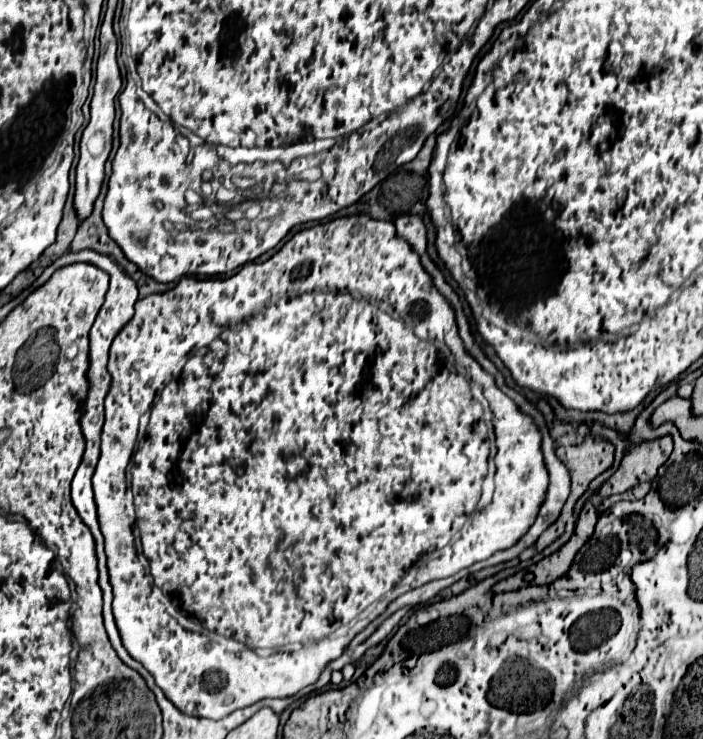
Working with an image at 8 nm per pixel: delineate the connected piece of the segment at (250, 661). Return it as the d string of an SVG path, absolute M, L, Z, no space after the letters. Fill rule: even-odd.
M348 215L348 217L338 217L338 219L332 219L332 221L328 221L328 223L322 223L322 225L314 225L314 227L310 227L310 229L302 229L302 231L298 231L298 233L296 233L296 235L294 235L294 237L292 237L292 239L290 239L290 241L288 241L288 243L286 243L286 245L284 245L284 247L282 247L282 249L280 249L280 251L278 251L278 253L274 253L274 255L272 255L272 257L270 257L270 259L268 259L268 261L264 261L264 263L252 263L252 265L244 265L244 267L242 267L242 269L240 269L240 271L238 271L238 273L236 273L236 275L232 275L232 277L230 277L230 279L224 279L224 281L216 281L216 279L182 279L182 281L180 281L180 283L178 283L178 285L176 285L176 287L174 287L174 289L170 289L170 291L166 291L166 293L164 293L164 297L166 297L166 299L164 299L164 303L162 303L162 293L154 293L154 295L148 295L148 297L144 297L144 299L140 299L140 301L138 301L138 305L136 305L136 313L134 313L134 317L132 317L132 321L130 321L130 325L126 325L126 329L122 329L122 333L118 333L118 337L116 337L116 339L114 339L114 343L112 343L112 347L110 347L110 361L108 361L108 371L110 371L110 375L112 375L112 383L110 383L110 391L108 391L108 395L106 395L106 423L104 423L104 429L102 429L102 447L100 447L100 461L98 461L98 467L96 467L96 471L94 471L94 481L92 481L92 489L94 489L94 497L96 497L96 503L98 503L98 521L100 521L100 531L102 531L102 535L104 535L104 543L106 543L106 557L108 557L108 571L110 571L110 585L112 585L112 591L114 591L114 601L112 601L112 609L114 609L114 619L116 619L116 627L118 627L118 631L120 631L120 637L122 637L122 643L124 643L124 647L126 647L126 649L128 649L128 653L130 653L130 655L132 655L132 657L134 657L134 659L138 659L138 661L140 661L140 663L142 663L142 665L144 665L144 667L146 667L146 669L148 669L148 671L150 671L150 673L152 673L152 677L154 677L154 679L156 679L156 685L158 685L158 687L160 687L160 689L162 689L162 691L164 691L164 695L166 695L166 697L168 697L168 699L170 699L170 701L172 701L172 703L174 703L174 707L176 707L176 709L178 709L178 711L182 711L182 713L186 713L186 715L194 715L194 717L206 717L206 719L222 719L222 717L226 717L226 715L230 715L230 713L234 713L234 711L238 711L238 709L244 709L244 707L248 707L248 705L254 705L254 703L258 703L258 701L262 701L262 699L270 699L270 697L280 697L280 699L282 699L282 697L292 697L292 695L296 695L296 693L298 693L298 691L300 691L300 689L304 689L304 687L308 687L308 685L312 685L312 683L316 683L316 681L318 681L318 679L320 679L320 673L322 673L322 671L324 671L324 667L326 667L326 665L328 665L328 661L332 661L332 659L336 659L336 657L340 657L340 655L342 655L342 653L344 653L344 649L346 649L346 647L348 647L348 645L350 645L350 641L352 641L352 637L354 637L354 635L356 635L356 633L360 633L360 631L362 631L362 629L364 629L364 627L366 627L366 625L368 625L368 623L372 623L372 621L374 621L374 619L375 619L375 618L376 618L376 617L378 617L378 615L382 615L382 613L384 613L384 611L386 611L386 607L388 607L388 603L391 603L391 602L392 602L392 601L394 601L394 599L396 599L396 598L398 598L398 595L402 595L402 593L406 593L406 591L410 591L410 589L416 589L416 587L422 587L422 585L426 585L426 583L430 583L430 581L434 581L434 579L442 579L442 577L450 577L450 575L454 575L454 573L458 573L458 571L460 571L460 569L466 569L466 567L470 567L470 565L472 565L472 563L476 563L476 561L484 561L484 559L488 559L488 557L492 557L492 555L494 555L494 553L498 553L498 551L504 551L504 549L510 549L510 547L512 547L512 545L516 545L516 543L518 543L518 541L520 541L520 539L522 539L522 537L524 537L524 535L526 535L526 531L528 531L528 529L530 529L530 525L532 525L532 523L534 523L534 519L536 519L536 515L538 515L538 509L540 509L540 507L542 507L542 503L544 503L544 499L546 499L546 491L548 491L548 483L550 483L550 479L548 479L548 469L546 469L546 463L544 463L544 455L542 455L542 433L540 433L540 429L538 429L538 427L536 427L536 425L534 425L534 421L532 421L532 417L528 417L528 415L526 415L526 413L520 413L520 409L518 409L518 405L516 405L516 403L514 403L514 401L512 401L512 399L510 399L510 397L508 397L508 395L504 395L504 393L502 393L502 391L500 391L500 389L498 389L498 387L496 387L496 383L494 383L494 377L492 377L492 375L490 375L490 373L486 373L486 371L484 371L484 369L482 369L482 367L480 367L480 363L478 363L478 361L476 361L476 359L474 359L474 357L472 357L472 355L470 355L470 353L468 353L468 351L466 351L466 349L464 349L464 343L462 343L462 339L460 339L460 335L458 335L458 325L456 325L456 313L454 313L454 307L452 307L452 305L450 305L450 301L448 301L448 299L446 299L446 297L444 297L444 295L442 295L442 293L438 293L438 289L436 289L436 287L434 287L434 283L432 283L432 277L430 277L430 275L428 275L428 273L426 273L426 271L424 271L424 267L422 267L422 263L420 263L420 255L418 255L418 253L416 253L416 251L414 251L414 249L412 249L412 247L410 247L410 243L406 243L406 241L404 241L404 239L400 239L400 237L398 237L398 235L396 235L396 227L394 227L394 223L392 223L392 221L380 221L380 219L372 219L372 217L368 217L368 215ZM161 389L162 389L162 393L160 393L160 397L158 397L158 401L156 401L156 403L154 403L154 397L156 397L156 391L158 391L158 390L161 390ZM146 411L150 411L150 413L152 413L152 415L150 415L150 423L148 423L148 431L146 431L146 433L148 433L148 435L146 435L146 441L142 441L142 443L140 443L140 449L138 449L138 451L136 451L136 453L134 453L134 451L132 451L132 449L134 449L134 441L136 441L136 437L138 437L138 419L140 419L140 417L142 417L142 415L144 415L144 413L146 413ZM491 457L492 457L492 459L493 459L493 460L494 460L494 462L495 462L495 466L496 466L496 471L495 471L495 474L494 474L494 482L495 482L495 491L494 491L494 493L493 493L493 497L492 497L492 503L490 503L490 504L489 504L489 505L488 505L488 507L486 507L486 509L484 509L484 511L480 511L480 515L478 515L478 521L472 521L472 525L470 525L470 529L468 529L468 531L466 531L466 535L462 535L462 537L460 537L460 539L454 539L454 537L456 537L456 535L458 535L458 533L460 533L460 529L462 529L462 527L464 527L464 523L466 523L466 521L470 521L470 519L472 519L472 515L474 515L474 513L476 513L476 505L478 505L478 499L480 499L480 489L482 489L482 481L484 481L484 477L486 477L486 473L488 473L488 459L490 459L490 458L491 458ZM126 471L132 471L132 493L134 493L134 509L136 509L136 529L138 529L138 535L140 535L140 541L142 541L142 553L144 553L144 557L146 557L146 559L148 559L148 563L150 563L150 573L152 573L152 577L154 577L154 581L150 581L150 573L146 573L146 563L144 563L144 561L142 561L142 556L141 556L141 555L139 555L139 554L140 554L140 553L141 553L141 546L140 546L140 545L139 545L139 543L138 543L138 540L136 540L136 537L135 537L135 534L134 534L134 525L130 525L130 519L128 519L128 515L126 515L126 505L124 505L124 491L126 491L126 489L124 489L124 487L126 487ZM170 601L178 601L178 605L176 605L176 603L174 603L174 609L176 609L176 611L174 611L174 621L172 621L172 619L170 619L170 617L166 617L166 609L170 609ZM182 609L184 609L184 617L186 617L186 621L188 621L188 623L186 623L186 625L190 625L190 627L182 627L182 623L180 623L180 621L178 621L178 619L176 619L176 617L178 617L178 613L182 613Z

